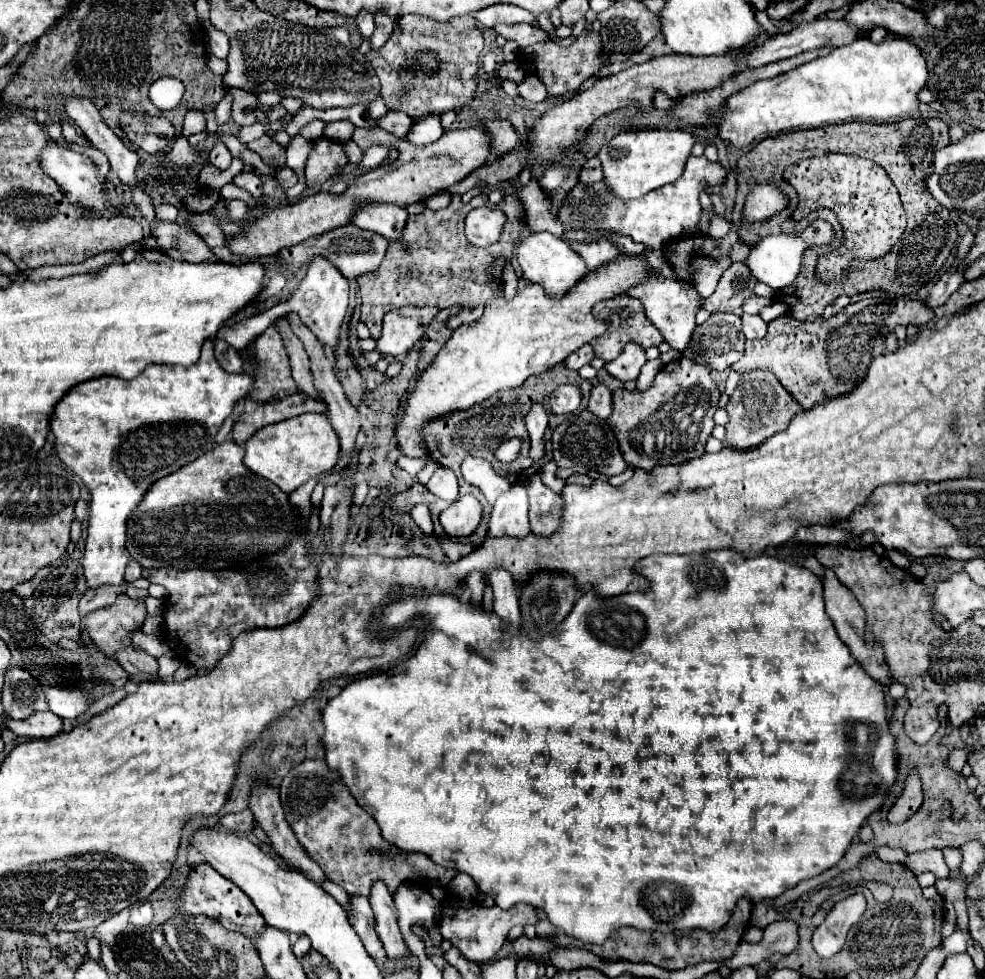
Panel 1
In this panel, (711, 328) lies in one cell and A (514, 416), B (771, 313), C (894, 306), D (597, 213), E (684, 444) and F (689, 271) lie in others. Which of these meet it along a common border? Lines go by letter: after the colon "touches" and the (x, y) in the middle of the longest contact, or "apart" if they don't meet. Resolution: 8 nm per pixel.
A: apart
B: apart
C: touches (741, 357)
D: apart
E: touches (708, 367)
F: apart

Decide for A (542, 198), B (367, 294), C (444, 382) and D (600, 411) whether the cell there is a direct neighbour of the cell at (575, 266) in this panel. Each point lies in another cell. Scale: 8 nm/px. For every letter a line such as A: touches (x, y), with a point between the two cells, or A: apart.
A: touches (547, 232)
B: touches (519, 241)
C: touches (565, 295)
D: apart

